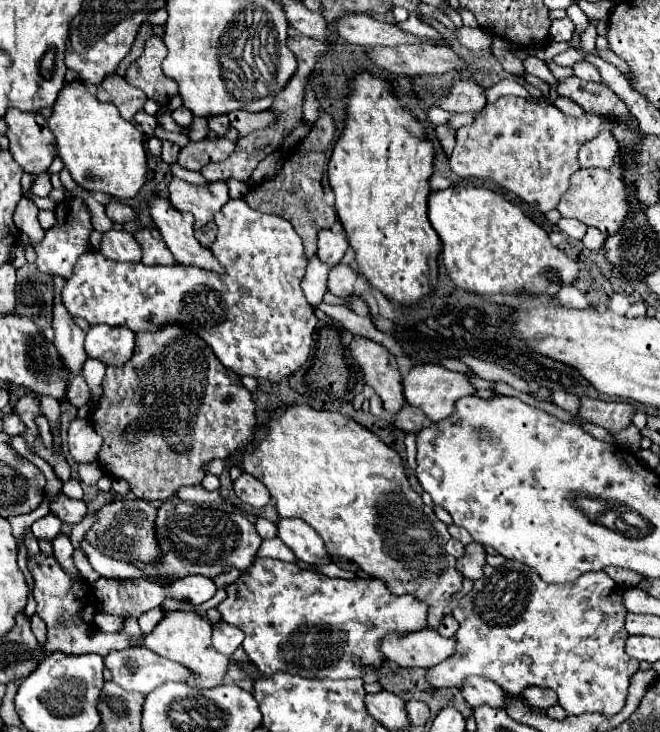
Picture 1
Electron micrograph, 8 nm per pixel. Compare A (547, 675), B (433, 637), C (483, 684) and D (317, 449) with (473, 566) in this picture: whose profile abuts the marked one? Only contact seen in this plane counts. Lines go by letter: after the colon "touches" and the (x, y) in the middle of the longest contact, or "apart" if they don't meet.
A: touches (483, 573)
B: apart
C: apart
D: touches (458, 570)

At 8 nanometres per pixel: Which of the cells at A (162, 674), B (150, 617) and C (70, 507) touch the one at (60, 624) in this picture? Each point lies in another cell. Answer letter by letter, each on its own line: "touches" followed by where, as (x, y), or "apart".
A: touches (117, 650)
B: touches (139, 627)
C: apart

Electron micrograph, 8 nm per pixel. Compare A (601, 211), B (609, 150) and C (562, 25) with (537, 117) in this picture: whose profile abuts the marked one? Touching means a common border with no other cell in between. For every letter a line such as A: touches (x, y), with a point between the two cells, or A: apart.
A: touches (566, 187)
B: touches (584, 144)
C: apart

